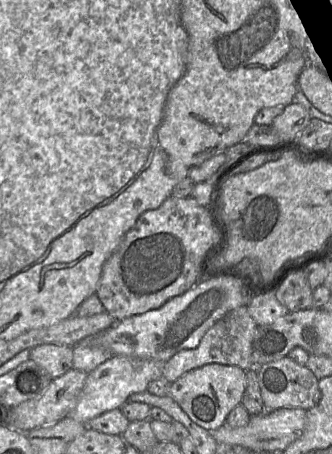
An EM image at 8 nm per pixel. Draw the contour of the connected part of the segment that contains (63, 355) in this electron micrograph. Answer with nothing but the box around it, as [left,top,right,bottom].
[29,344,73,379]

